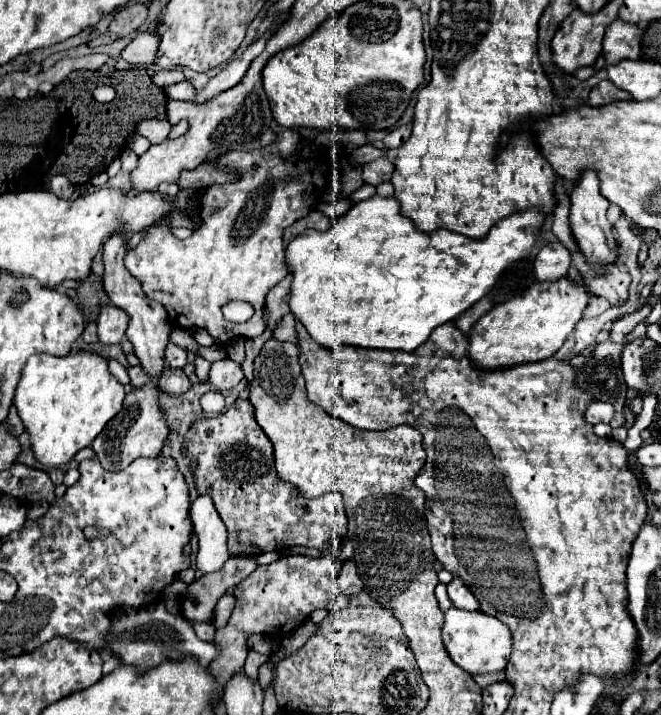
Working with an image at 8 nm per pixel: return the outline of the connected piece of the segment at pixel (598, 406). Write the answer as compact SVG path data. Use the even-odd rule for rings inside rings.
M593 401L585 413L583 413L585 421L591 423L591 425L597 425L597 423L609 423L613 419L613 407L609 403L601 403L601 401Z

